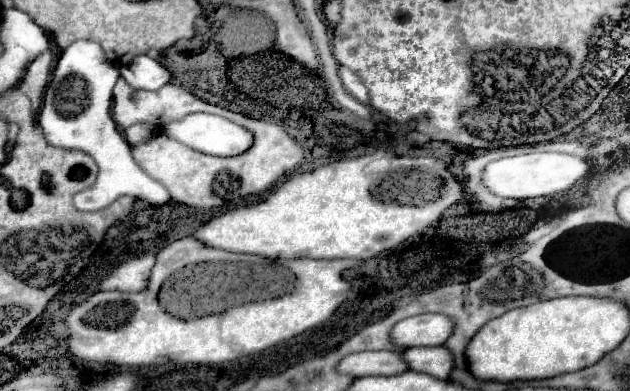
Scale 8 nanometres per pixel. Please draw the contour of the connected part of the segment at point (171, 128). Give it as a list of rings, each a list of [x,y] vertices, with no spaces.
[[[189,114],[183,120],[165,124],[163,130],[167,132],[167,136],[191,146],[193,150],[199,150],[199,152],[211,154],[211,156],[237,156],[237,154],[243,154],[245,150],[249,150],[249,146],[253,146],[253,134],[249,134],[249,130],[245,130],[243,126],[239,126],[227,118],[213,116],[213,114]]]

